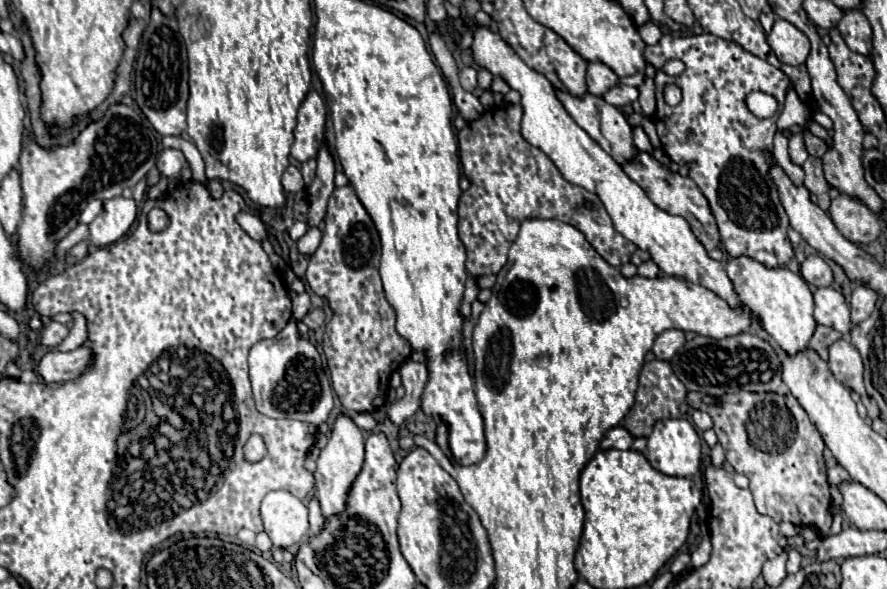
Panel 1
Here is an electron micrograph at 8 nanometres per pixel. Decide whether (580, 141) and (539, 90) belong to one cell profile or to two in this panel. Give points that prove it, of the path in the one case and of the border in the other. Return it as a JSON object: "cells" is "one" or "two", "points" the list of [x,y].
{"cells":"one","points":[[582,136],[551,121]]}

